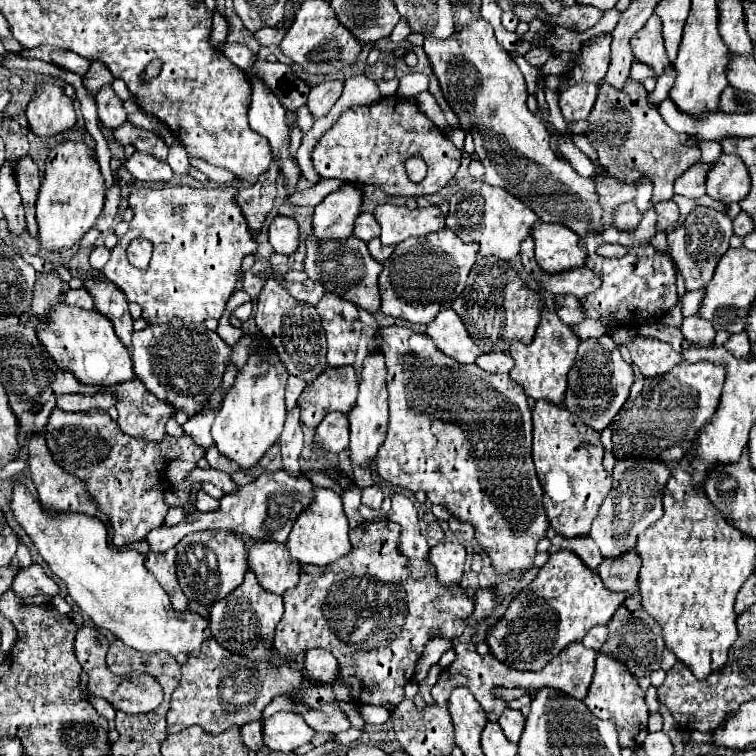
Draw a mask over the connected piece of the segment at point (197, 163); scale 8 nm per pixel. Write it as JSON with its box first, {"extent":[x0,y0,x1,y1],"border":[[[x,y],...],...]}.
{"extent":[189,157,235,185],"border":[[[190,157],[189,160],[193,167],[207,175],[211,181],[217,181],[217,183],[221,183],[221,185],[223,185],[223,183],[233,183],[233,181],[235,181],[233,173],[229,173],[229,171],[225,171],[225,169],[209,165],[209,163],[205,163],[204,160],[194,157]]]}

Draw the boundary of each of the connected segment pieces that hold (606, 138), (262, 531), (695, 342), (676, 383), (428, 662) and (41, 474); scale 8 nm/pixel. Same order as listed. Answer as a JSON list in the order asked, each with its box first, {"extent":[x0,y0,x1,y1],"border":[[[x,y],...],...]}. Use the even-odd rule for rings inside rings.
[{"extent":[587,79,701,203],"border":[[[629,79],[623,89],[611,89],[609,85],[601,83],[589,123],[591,133],[587,137],[597,149],[601,165],[607,167],[607,173],[629,183],[647,177],[653,183],[653,203],[671,199],[675,179],[695,161],[699,161],[701,155],[701,151],[695,147],[683,147],[683,139],[687,139],[687,135],[675,133],[665,125],[657,107],[649,105],[645,87],[633,79]]]},{"extent":[147,471,313,551],"border":[[[285,471],[285,483],[279,483],[275,473],[263,473],[253,483],[241,487],[237,493],[225,495],[217,511],[211,511],[211,513],[195,511],[193,515],[185,517],[175,527],[149,531],[147,543],[151,551],[167,551],[167,549],[173,549],[175,543],[179,543],[185,535],[207,531],[207,529],[223,529],[223,531],[239,533],[239,535],[249,535],[253,541],[285,543],[295,519],[299,517],[301,511],[307,509],[307,505],[311,505],[311,501],[313,501],[313,483],[307,479],[305,473],[301,473],[299,477],[293,477],[291,473]]]},{"extent":[681,315,715,347],"border":[[[693,315],[693,317],[687,317],[683,319],[683,325],[681,325],[681,331],[683,331],[683,337],[693,345],[693,347],[709,347],[715,339],[715,329],[709,321],[701,319],[699,315]]]},{"extent":[601,363,725,467],"border":[[[679,363],[667,375],[637,379],[631,395],[615,421],[601,433],[601,443],[615,459],[655,459],[669,467],[689,449],[703,425],[719,407],[721,387],[725,381],[723,365],[715,363]]]},{"extent":[415,637,453,683],"border":[[[445,637],[429,641],[429,643],[427,643],[427,647],[425,647],[425,651],[423,651],[423,657],[421,657],[421,661],[417,663],[415,681],[417,681],[417,683],[419,683],[419,681],[423,681],[423,679],[427,677],[427,671],[429,671],[429,667],[431,667],[431,665],[435,665],[435,663],[441,659],[441,655],[443,655],[445,651],[449,651],[451,647],[453,647],[451,639],[445,639]]]},{"extent":[27,435,97,515],"border":[[[31,435],[27,441],[27,461],[29,461],[29,471],[31,471],[31,479],[37,487],[41,505],[45,511],[73,511],[73,513],[87,513],[87,515],[95,515],[97,505],[93,501],[93,497],[87,493],[83,481],[79,481],[77,477],[65,473],[63,469],[59,469],[59,465],[53,461],[43,435]]]}]

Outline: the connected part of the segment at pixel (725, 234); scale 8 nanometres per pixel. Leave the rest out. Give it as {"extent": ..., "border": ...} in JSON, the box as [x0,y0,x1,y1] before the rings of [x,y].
{"extent":[667,205,733,291],"border":[[[697,205],[685,219],[685,225],[679,227],[677,231],[671,231],[667,235],[667,243],[671,249],[671,255],[685,279],[685,289],[693,291],[693,289],[703,289],[711,277],[713,271],[719,263],[719,259],[725,255],[725,251],[729,249],[729,239],[733,235],[733,225],[731,219],[711,207],[703,207]]]}

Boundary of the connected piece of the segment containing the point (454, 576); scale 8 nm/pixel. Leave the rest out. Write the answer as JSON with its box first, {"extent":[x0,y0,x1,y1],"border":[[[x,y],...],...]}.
{"extent":[429,545,465,585],"border":[[[435,545],[429,553],[431,565],[437,569],[437,579],[445,585],[457,585],[463,575],[465,547],[461,545]]]}

